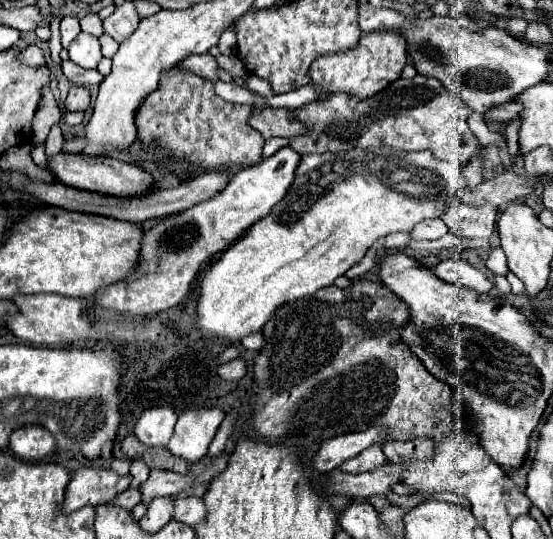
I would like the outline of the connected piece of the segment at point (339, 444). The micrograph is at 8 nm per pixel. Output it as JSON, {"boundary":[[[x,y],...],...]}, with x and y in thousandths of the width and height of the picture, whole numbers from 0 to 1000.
{"boundary":[[[667,792],[664,800],[653,803],[631,803],[591,814],[580,822],[577,837],[562,848],[562,863],[577,878],[595,878],[609,870],[620,855],[649,844],[656,833],[664,833],[675,822],[696,822],[693,796]]]}

